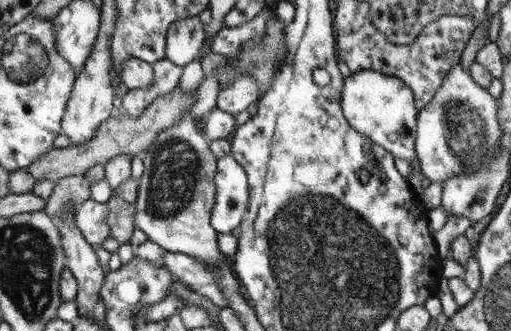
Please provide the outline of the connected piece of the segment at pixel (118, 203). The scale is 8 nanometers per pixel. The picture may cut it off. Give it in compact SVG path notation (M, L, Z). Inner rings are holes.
M129 177L113 189L111 198L106 202L109 210L107 223L110 226L110 236L116 238L120 244L130 242L131 235L137 230L133 227L133 219L138 183L138 179Z

